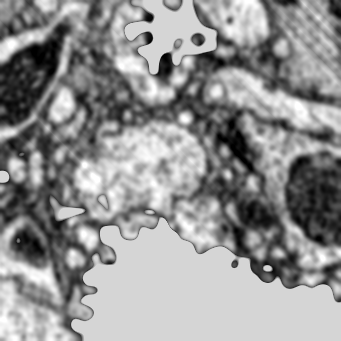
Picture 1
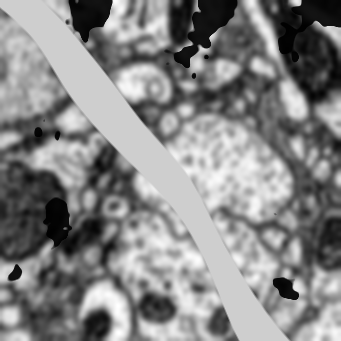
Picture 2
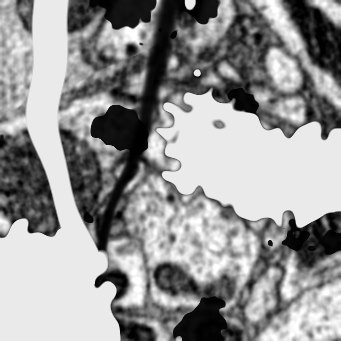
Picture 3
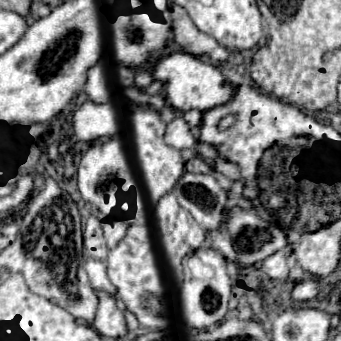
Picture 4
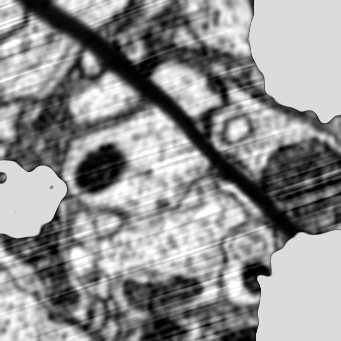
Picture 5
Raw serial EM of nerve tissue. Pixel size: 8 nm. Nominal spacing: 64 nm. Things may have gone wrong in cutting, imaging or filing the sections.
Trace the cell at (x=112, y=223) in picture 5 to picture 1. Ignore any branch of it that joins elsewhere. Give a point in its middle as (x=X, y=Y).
(x=88, y=236)

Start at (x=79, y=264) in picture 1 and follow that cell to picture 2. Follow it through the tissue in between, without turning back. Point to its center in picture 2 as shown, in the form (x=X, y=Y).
(x=293, y=255)

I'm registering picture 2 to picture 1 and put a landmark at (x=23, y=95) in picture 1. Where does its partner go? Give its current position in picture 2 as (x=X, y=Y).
(x=310, y=81)

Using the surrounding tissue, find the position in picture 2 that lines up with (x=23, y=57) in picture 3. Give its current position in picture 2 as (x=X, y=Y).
(x=36, y=58)

